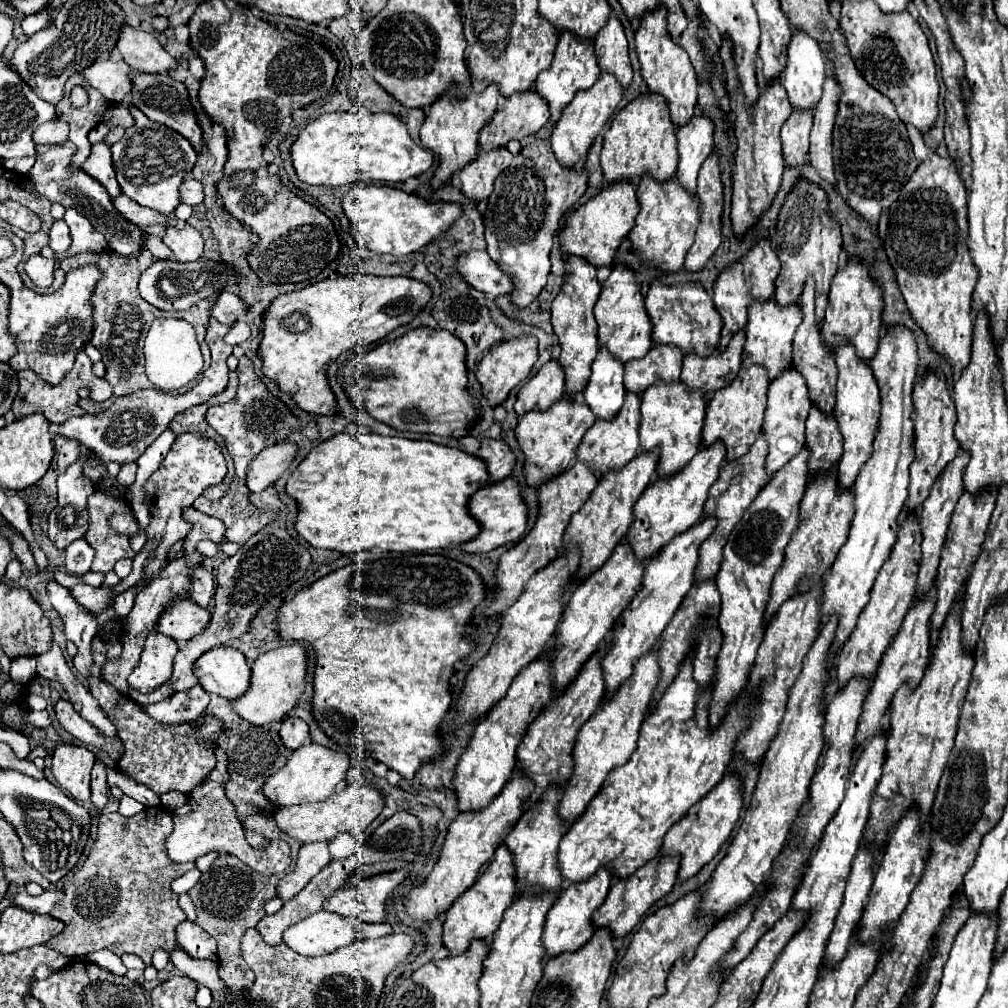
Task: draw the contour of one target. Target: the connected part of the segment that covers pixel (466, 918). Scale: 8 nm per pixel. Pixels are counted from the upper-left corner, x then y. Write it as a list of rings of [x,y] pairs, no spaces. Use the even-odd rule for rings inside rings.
[[[501,844],[495,852],[493,862],[487,866],[487,870],[475,880],[467,892],[445,914],[443,924],[443,942],[451,950],[451,954],[465,952],[469,946],[469,940],[473,938],[491,938],[493,932],[499,928],[503,912],[513,902],[517,894],[517,876],[515,876],[515,864],[513,864],[513,852]]]

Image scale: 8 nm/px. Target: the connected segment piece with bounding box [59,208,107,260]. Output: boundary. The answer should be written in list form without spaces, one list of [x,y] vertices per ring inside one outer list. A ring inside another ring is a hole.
[[[67,208],[63,220],[67,222],[67,226],[71,228],[71,238],[73,244],[69,246],[67,252],[59,254],[59,260],[63,260],[65,256],[73,256],[79,252],[103,252],[107,248],[107,240],[103,234],[95,232],[95,228],[91,226],[91,222],[81,216],[75,208]]]

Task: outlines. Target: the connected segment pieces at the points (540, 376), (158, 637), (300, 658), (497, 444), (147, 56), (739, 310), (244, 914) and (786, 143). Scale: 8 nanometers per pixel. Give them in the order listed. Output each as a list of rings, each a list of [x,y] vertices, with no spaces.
[[[549,360],[541,366],[541,370],[527,382],[517,394],[515,412],[523,416],[531,408],[549,408],[553,402],[559,400],[559,396],[565,394],[565,376],[563,368],[559,368],[557,360]]]
[[[151,632],[145,642],[145,650],[137,668],[129,676],[129,686],[139,692],[151,692],[171,678],[171,664],[175,652],[179,650],[177,642],[159,632]]]
[[[293,642],[293,644],[287,644],[287,646],[279,646],[275,650],[269,650],[269,652],[261,654],[253,662],[251,674],[253,674],[251,688],[239,700],[233,700],[235,712],[241,718],[245,718],[245,720],[249,720],[249,722],[253,722],[257,726],[277,722],[297,704],[297,700],[305,692],[307,650],[299,642]]]
[[[481,438],[481,448],[477,456],[487,462],[493,482],[507,478],[517,462],[515,452],[503,440],[493,440],[493,438]]]
[[[125,26],[117,40],[117,50],[133,72],[169,74],[179,68],[179,62],[157,42],[151,32]]]
[[[759,240],[745,256],[741,256],[737,262],[729,264],[727,268],[723,268],[723,272],[717,276],[715,280],[715,288],[713,288],[713,304],[717,306],[719,314],[723,316],[723,330],[721,330],[721,340],[719,340],[719,348],[723,350],[731,336],[739,330],[745,328],[747,324],[747,308],[751,304],[753,298],[759,300],[767,300],[773,296],[773,288],[775,288],[775,278],[781,270],[781,262],[775,254],[775,250],[771,248],[771,240]]]
[[[219,856],[213,862],[213,868],[199,878],[199,882],[191,888],[191,898],[197,906],[197,924],[207,930],[219,944],[219,976],[231,990],[249,990],[255,982],[255,974],[245,964],[241,956],[241,938],[247,928],[257,926],[257,922],[265,916],[265,902],[277,897],[277,884],[285,874],[263,876],[243,866],[243,862],[235,856]]]
[[[791,112],[781,128],[783,156],[791,166],[801,166],[807,162],[809,150],[809,130],[813,124],[813,112]]]

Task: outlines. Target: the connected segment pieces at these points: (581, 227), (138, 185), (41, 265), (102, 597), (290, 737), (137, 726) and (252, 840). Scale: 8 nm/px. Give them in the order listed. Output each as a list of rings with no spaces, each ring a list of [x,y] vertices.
[[[611,184],[611,188],[599,190],[593,198],[589,198],[583,206],[579,206],[567,216],[565,228],[561,232],[563,254],[583,256],[595,266],[611,264],[621,240],[635,226],[637,212],[639,212],[637,188],[633,184]]]
[[[129,105],[131,114],[135,116],[135,124],[127,128],[125,136],[111,146],[113,152],[113,168],[117,174],[117,182],[131,200],[153,208],[163,214],[171,214],[179,204],[179,184],[183,184],[183,176],[189,174],[197,162],[197,152],[179,132],[155,124],[149,120],[139,108]]]
[[[41,254],[31,256],[25,262],[25,272],[39,288],[47,288],[53,282],[53,260],[43,258]]]
[[[77,584],[71,588],[71,594],[75,596],[75,600],[79,604],[83,604],[85,608],[91,608],[91,612],[95,614],[103,614],[109,608],[109,602],[113,598],[113,588],[111,586],[85,586],[85,584]]]
[[[285,718],[279,734],[281,734],[283,744],[287,744],[287,748],[295,750],[295,748],[303,746],[305,740],[309,738],[309,726],[301,718]]]
[[[97,636],[91,648],[95,664],[91,668],[89,690],[99,700],[101,708],[109,718],[113,712],[113,724],[117,726],[119,738],[123,742],[123,756],[117,762],[117,770],[133,778],[137,784],[145,784],[155,794],[165,794],[171,790],[191,794],[197,786],[205,784],[211,772],[215,770],[215,746],[223,746],[221,742],[227,740],[225,724],[207,712],[203,712],[197,722],[183,724],[157,722],[155,718],[147,716],[145,708],[139,702],[127,698],[125,694],[119,694],[117,688],[103,680],[101,670],[107,656],[107,638]]]
[[[243,826],[243,832],[245,832],[245,838],[247,838],[247,842],[249,842],[253,848],[267,848],[267,844],[271,842],[269,838],[265,838],[265,836],[259,836],[257,832],[253,832],[253,830],[247,830],[245,826]]]

